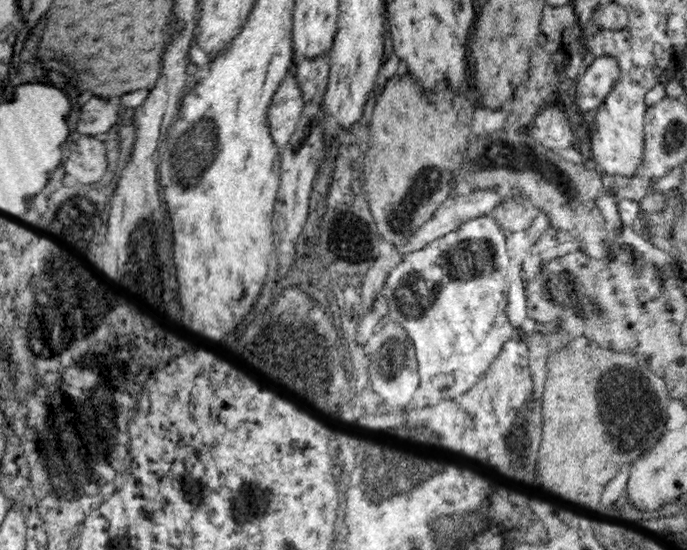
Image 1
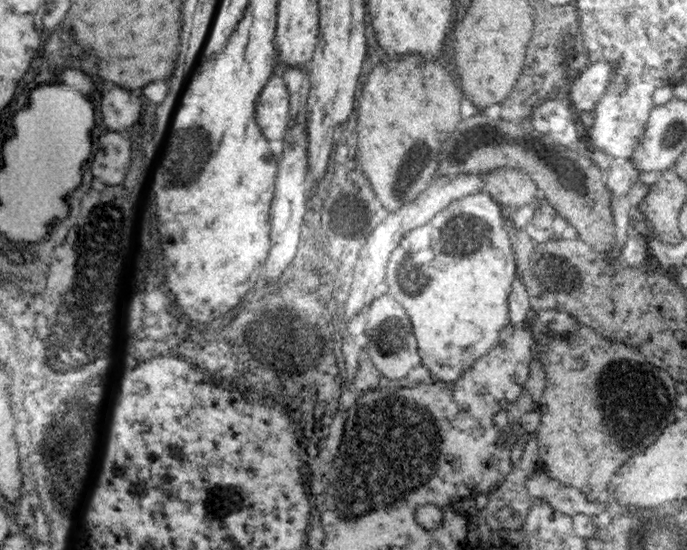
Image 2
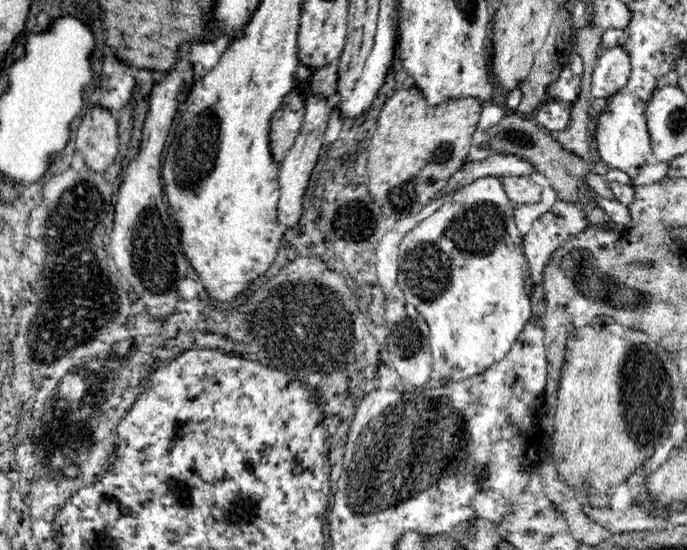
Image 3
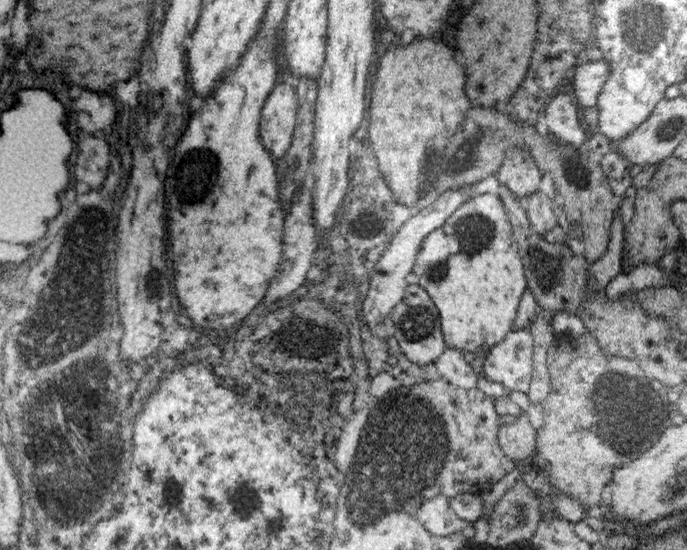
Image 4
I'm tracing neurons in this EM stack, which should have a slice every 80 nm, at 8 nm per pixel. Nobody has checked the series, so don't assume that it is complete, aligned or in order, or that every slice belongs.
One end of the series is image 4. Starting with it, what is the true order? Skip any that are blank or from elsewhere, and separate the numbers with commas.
4, 2, 1, 3

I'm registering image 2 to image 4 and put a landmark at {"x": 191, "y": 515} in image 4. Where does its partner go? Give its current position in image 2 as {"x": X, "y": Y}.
{"x": 163, "y": 513}

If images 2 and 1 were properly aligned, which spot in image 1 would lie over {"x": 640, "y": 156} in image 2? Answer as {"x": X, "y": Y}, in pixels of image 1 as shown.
{"x": 638, "y": 167}

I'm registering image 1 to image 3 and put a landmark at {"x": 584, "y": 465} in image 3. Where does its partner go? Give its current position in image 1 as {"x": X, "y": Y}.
{"x": 574, "y": 465}

